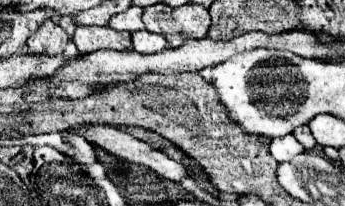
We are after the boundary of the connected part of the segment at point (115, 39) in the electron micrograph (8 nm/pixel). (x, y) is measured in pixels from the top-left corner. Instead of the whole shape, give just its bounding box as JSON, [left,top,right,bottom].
[72,25,132,53]

